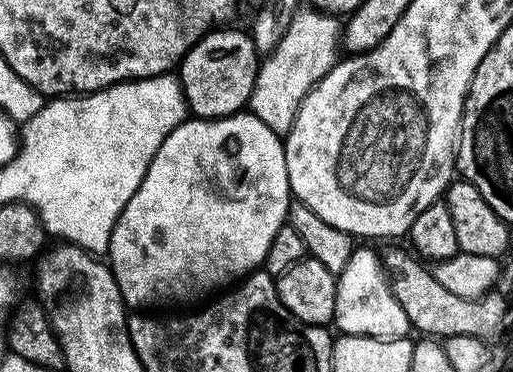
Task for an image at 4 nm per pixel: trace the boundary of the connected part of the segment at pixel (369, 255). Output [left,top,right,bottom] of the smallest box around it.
[334,246,409,339]

